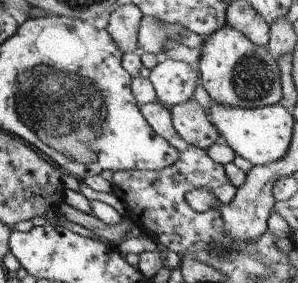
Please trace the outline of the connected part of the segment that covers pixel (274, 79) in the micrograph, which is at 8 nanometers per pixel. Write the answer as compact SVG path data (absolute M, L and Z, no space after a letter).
M226 24L205 37L200 51L200 81L212 100L224 106L258 108L279 103L282 77L267 46L258 46L238 29Z

